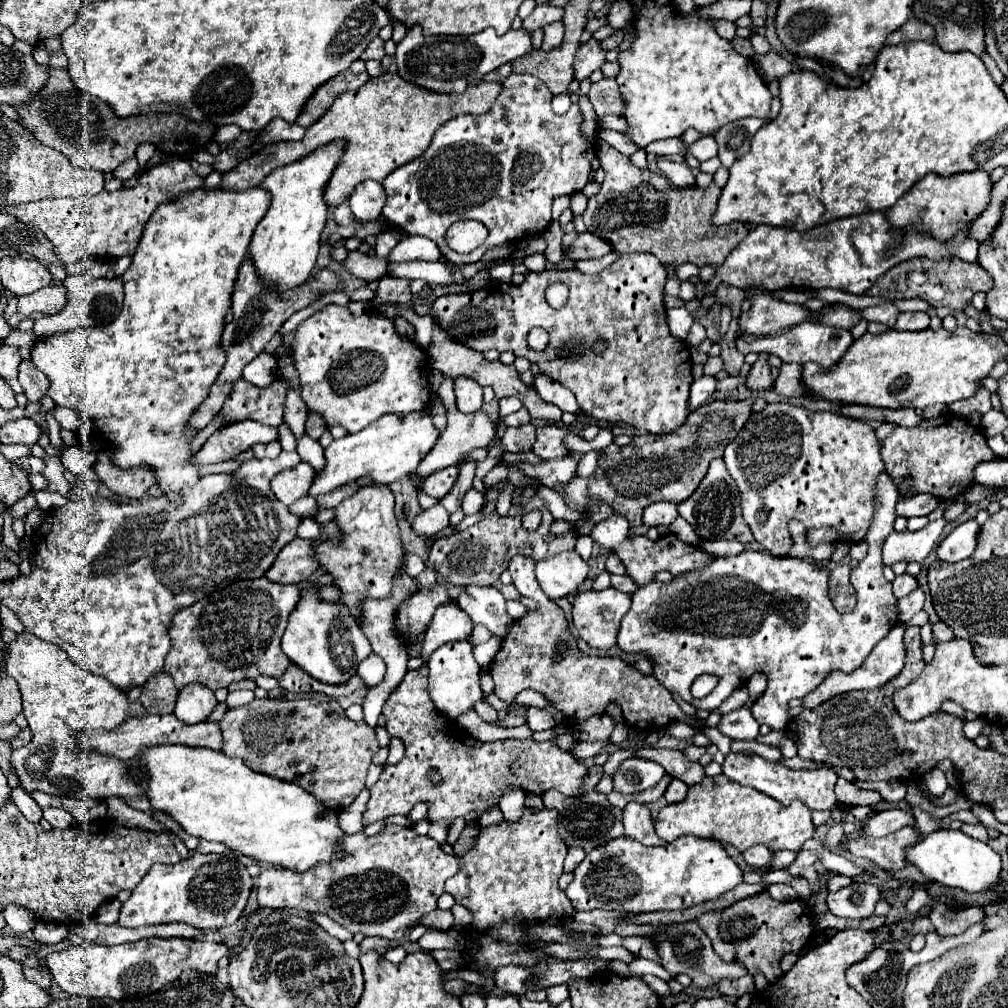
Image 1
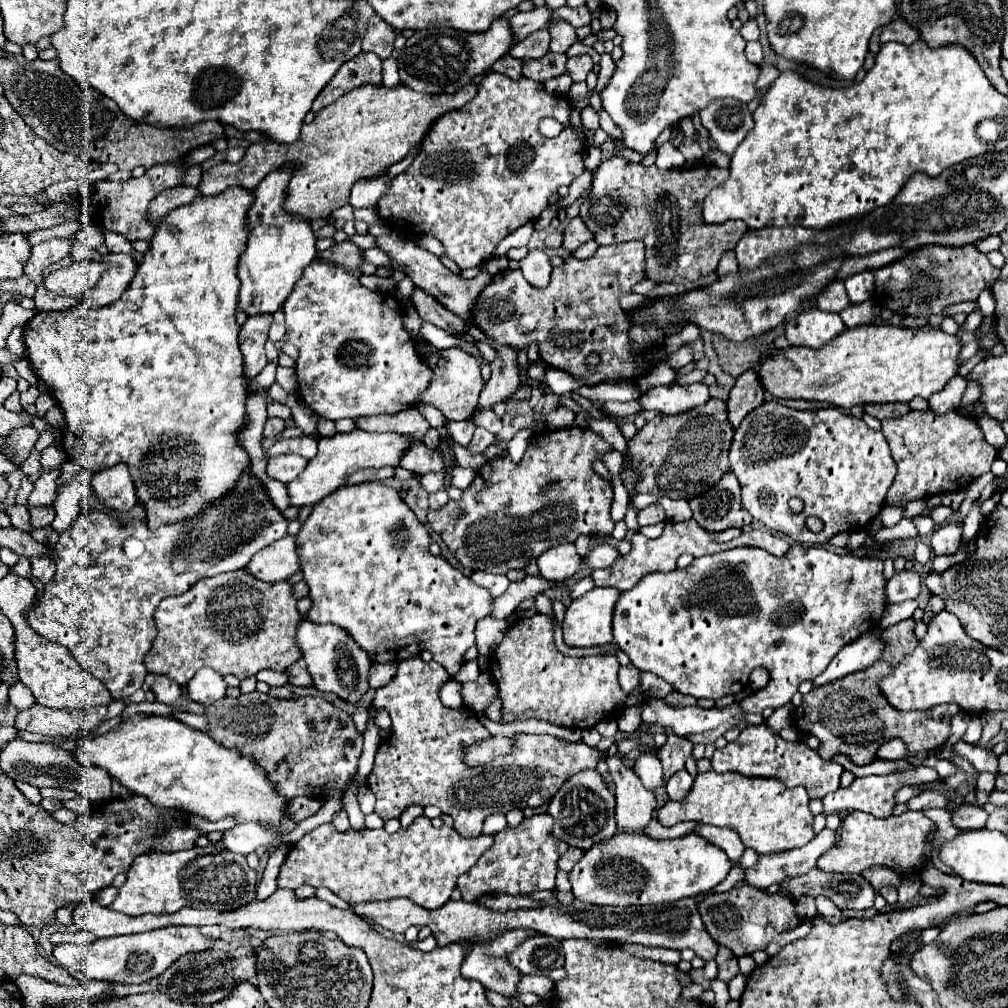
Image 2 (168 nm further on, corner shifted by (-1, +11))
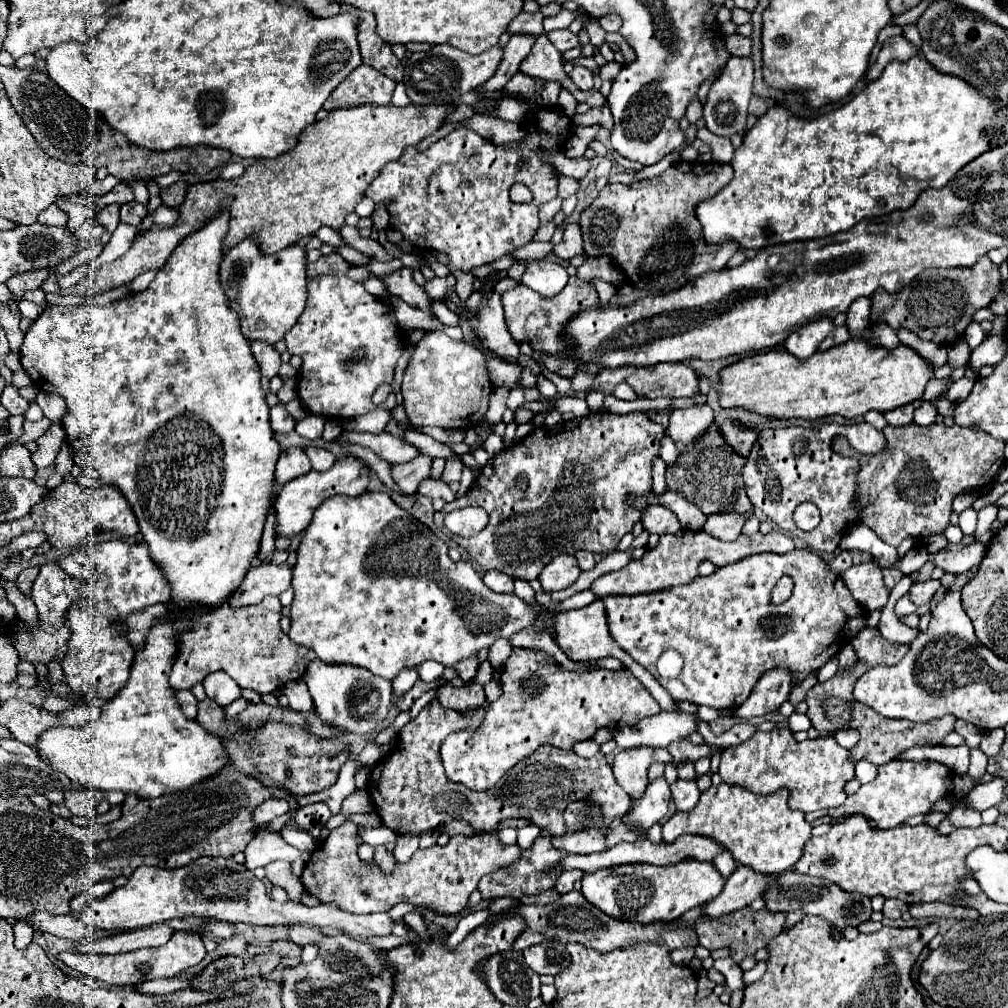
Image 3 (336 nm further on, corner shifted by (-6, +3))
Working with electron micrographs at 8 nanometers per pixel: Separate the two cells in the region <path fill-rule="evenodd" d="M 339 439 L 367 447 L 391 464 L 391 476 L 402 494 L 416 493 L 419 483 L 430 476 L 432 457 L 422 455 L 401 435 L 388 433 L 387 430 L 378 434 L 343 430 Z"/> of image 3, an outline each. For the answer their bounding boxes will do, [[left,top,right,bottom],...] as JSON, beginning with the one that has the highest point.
[[339,430,422,465],[391,455,432,494]]

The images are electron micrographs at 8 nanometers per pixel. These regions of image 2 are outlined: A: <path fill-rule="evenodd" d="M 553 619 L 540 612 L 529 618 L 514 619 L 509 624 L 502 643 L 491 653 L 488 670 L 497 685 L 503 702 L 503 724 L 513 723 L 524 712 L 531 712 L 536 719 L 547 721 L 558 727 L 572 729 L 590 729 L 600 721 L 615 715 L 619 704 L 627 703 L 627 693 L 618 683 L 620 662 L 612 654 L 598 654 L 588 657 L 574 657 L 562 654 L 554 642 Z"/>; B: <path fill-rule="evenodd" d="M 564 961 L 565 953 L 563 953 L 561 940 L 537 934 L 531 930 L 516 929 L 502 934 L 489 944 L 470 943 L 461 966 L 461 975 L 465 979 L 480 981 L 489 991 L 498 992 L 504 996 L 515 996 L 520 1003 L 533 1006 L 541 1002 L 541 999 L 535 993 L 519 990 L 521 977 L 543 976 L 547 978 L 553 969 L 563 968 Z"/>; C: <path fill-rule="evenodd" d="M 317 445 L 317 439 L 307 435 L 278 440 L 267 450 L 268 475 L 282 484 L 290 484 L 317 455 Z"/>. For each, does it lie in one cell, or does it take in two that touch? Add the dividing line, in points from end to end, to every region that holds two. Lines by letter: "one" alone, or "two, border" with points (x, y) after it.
A: one
B: two, border (536, 933), (527, 936), (506, 956), (522, 976)
C: two, border (269, 458), (277, 454), (292, 452), (303, 456), (308, 462)

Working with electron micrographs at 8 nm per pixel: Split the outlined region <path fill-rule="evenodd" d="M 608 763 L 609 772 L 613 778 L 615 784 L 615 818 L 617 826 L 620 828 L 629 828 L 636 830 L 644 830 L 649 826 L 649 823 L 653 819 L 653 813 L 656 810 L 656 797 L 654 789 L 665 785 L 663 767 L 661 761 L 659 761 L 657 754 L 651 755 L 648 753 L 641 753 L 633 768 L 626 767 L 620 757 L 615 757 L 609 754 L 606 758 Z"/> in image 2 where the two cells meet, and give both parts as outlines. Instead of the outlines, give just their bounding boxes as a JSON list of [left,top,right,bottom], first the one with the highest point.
[[633,753,666,792],[606,754,656,830]]

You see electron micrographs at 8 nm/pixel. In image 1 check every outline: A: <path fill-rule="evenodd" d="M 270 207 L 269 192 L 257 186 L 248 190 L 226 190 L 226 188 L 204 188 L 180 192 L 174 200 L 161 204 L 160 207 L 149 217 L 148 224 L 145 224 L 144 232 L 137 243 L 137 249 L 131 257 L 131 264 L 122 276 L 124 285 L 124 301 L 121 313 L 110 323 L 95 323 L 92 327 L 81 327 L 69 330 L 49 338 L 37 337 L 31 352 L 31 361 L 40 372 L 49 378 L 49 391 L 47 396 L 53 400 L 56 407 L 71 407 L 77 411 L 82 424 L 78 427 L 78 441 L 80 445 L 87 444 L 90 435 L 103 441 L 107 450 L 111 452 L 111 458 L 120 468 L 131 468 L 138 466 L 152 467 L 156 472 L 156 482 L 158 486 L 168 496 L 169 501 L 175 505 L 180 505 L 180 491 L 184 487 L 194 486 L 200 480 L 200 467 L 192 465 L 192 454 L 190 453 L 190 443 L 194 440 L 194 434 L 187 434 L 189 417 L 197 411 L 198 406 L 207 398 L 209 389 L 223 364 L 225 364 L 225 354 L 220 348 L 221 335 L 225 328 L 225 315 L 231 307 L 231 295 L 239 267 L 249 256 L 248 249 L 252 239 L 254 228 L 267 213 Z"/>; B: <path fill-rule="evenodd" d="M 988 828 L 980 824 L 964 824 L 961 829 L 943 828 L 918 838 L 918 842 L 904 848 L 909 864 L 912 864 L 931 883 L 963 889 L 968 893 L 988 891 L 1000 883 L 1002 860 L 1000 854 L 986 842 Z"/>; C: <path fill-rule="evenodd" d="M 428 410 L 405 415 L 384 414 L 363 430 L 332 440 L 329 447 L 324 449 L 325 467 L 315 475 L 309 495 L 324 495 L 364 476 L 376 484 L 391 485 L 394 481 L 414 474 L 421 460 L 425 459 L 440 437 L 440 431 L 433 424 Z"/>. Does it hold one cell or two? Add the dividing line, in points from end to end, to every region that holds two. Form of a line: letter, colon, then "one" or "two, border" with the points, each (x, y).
A: one
B: two, border (959, 829), (970, 837), (985, 842)
C: one

